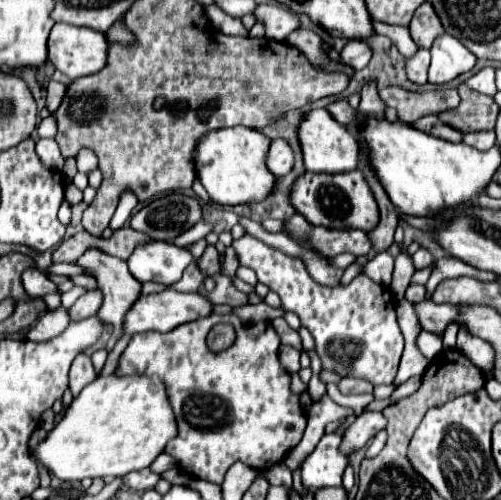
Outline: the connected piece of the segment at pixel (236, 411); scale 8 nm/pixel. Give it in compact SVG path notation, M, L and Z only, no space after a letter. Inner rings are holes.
M210 314L208 318L176 326L176 330L170 330L168 334L156 334L154 330L136 334L136 338L130 338L126 350L122 352L114 374L158 374L162 378L170 406L178 422L178 436L172 438L172 442L168 442L164 452L170 454L186 474L222 484L226 470L236 460L244 462L250 468L266 470L282 462L286 452L292 450L302 438L302 432L306 428L306 414L300 408L298 396L290 392L290 374L278 362L278 348L280 338L270 322L244 324L234 314ZM220 322L234 326L236 340L230 348L222 352L212 352L206 344L206 336Z

